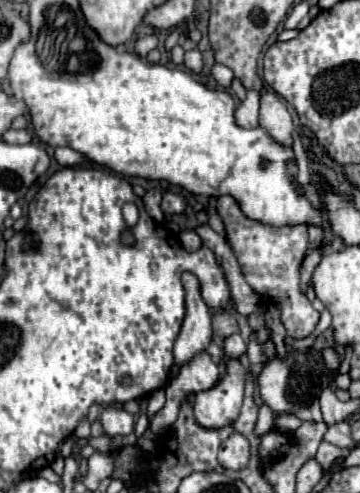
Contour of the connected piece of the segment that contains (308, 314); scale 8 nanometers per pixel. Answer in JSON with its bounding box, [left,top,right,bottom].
[218,195,320,339]

